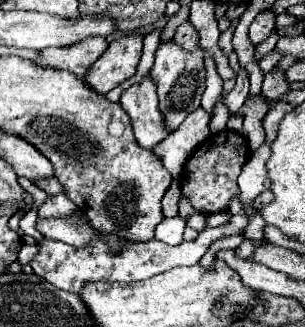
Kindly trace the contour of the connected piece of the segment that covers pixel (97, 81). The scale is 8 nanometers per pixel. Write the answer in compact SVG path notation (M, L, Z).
M128 34L116 38L108 44L106 52L92 64L86 84L92 84L94 90L106 94L130 76L136 74L136 66L142 56L144 34Z

